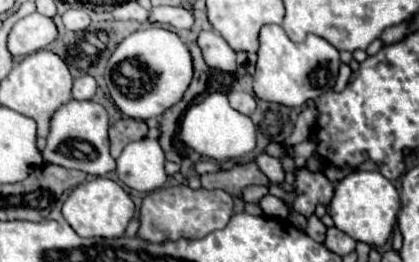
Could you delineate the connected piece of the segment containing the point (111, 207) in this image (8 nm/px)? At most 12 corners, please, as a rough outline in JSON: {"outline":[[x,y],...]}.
{"outline":[[109,177],[77,185],[63,217],[79,237],[121,237],[135,213]]}

